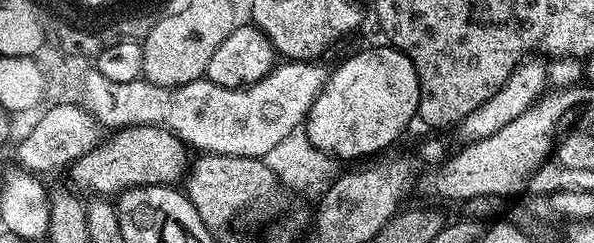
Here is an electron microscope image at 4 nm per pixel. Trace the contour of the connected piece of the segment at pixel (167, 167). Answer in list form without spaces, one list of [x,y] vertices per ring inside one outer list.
[[[126,126],[113,134],[116,134],[113,138],[107,137],[67,167],[66,175],[77,186],[77,191],[85,190],[88,194],[98,194],[94,196],[108,200],[112,198],[111,194],[119,196],[136,186],[174,184],[185,175],[190,160],[189,151],[169,130],[157,126]]]

